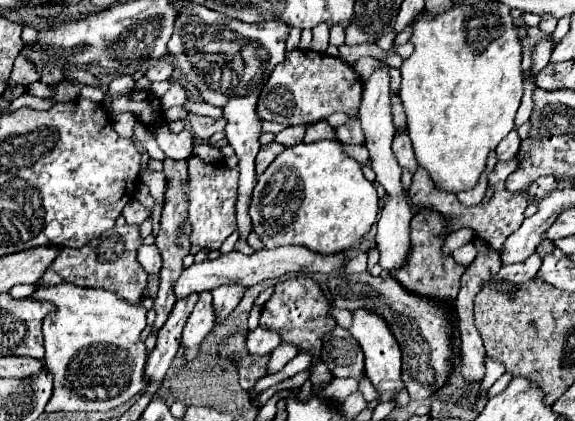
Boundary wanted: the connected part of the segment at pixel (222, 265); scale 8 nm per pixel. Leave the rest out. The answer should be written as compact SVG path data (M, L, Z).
M297 244L273 248L273 250L259 250L251 256L245 256L241 252L229 252L219 256L217 260L205 260L201 264L193 264L181 272L177 282L173 284L173 294L177 300L183 300L191 296L193 292L213 290L223 284L243 284L243 286L255 286L263 280L275 280L287 274L301 274L301 272L333 272L343 270L345 260L349 258L349 252L343 252L341 256L317 256L317 252L309 252L309 248L301 248Z

